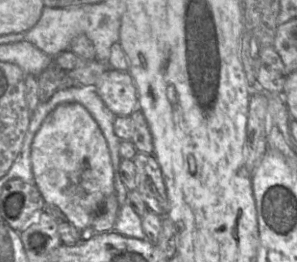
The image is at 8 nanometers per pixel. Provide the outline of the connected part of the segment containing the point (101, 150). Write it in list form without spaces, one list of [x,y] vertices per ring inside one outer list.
[[[79,103],[62,104],[45,118],[31,145],[31,165],[35,185],[46,204],[58,207],[67,220],[80,231],[90,231],[94,217],[106,199],[114,194],[115,171],[107,141],[84,106]]]

